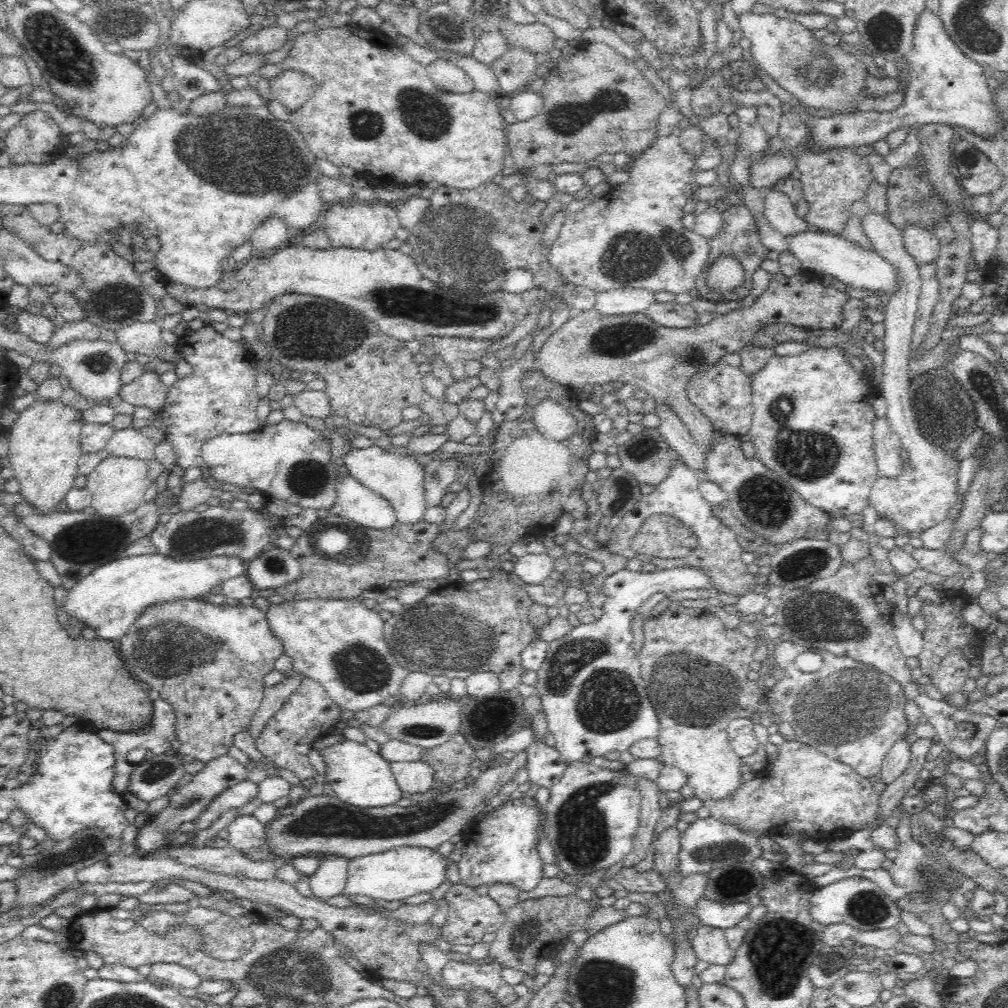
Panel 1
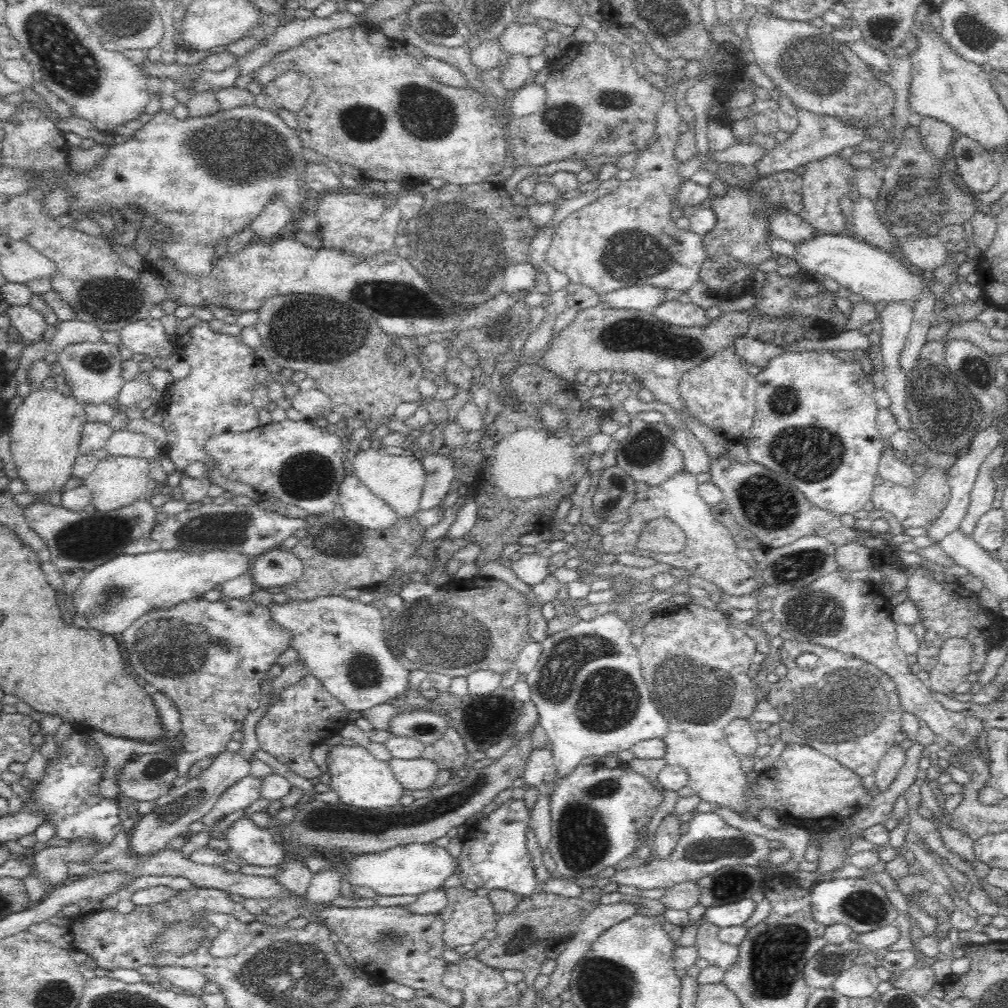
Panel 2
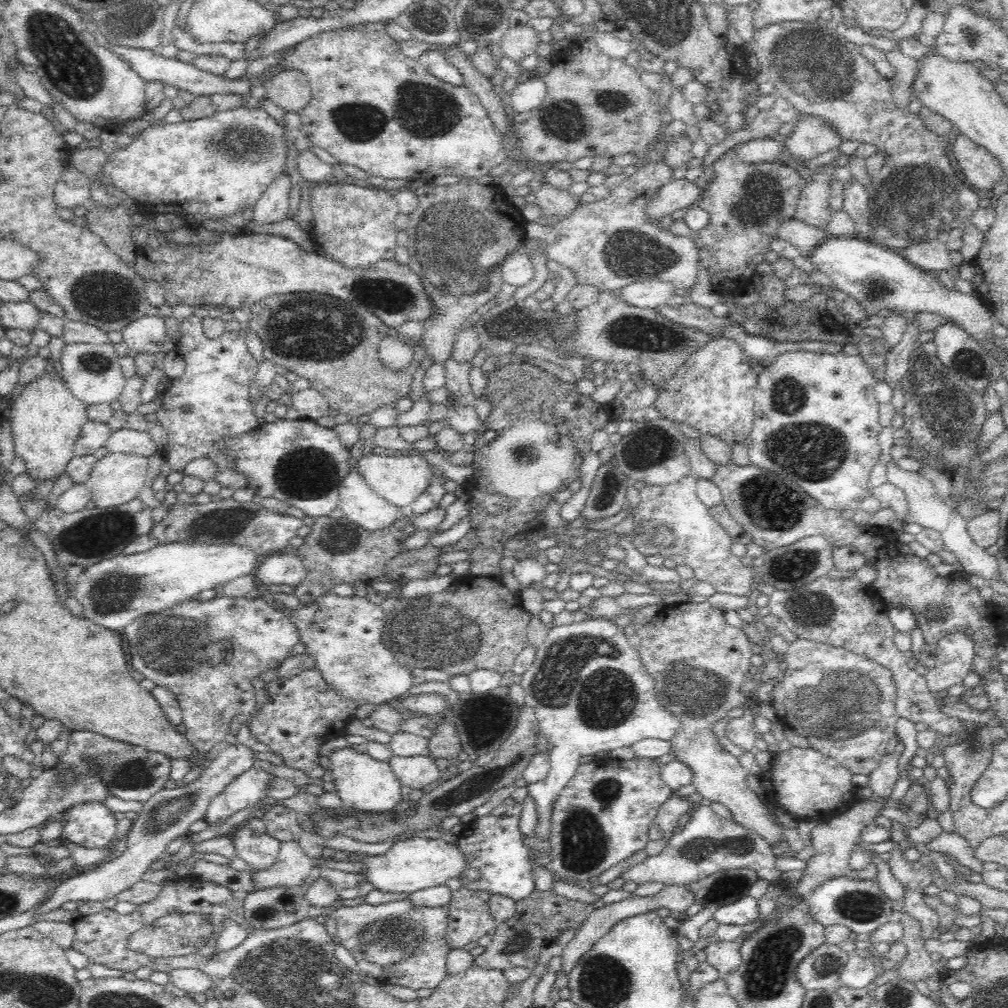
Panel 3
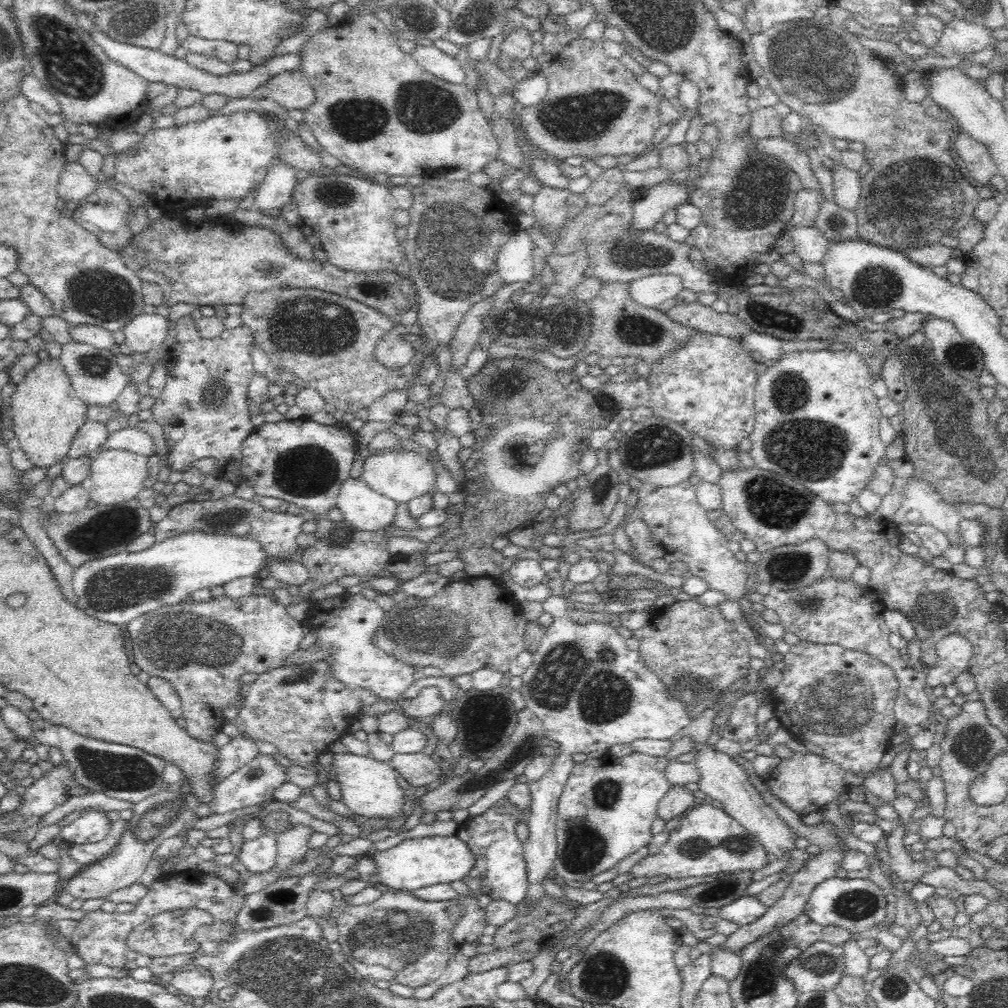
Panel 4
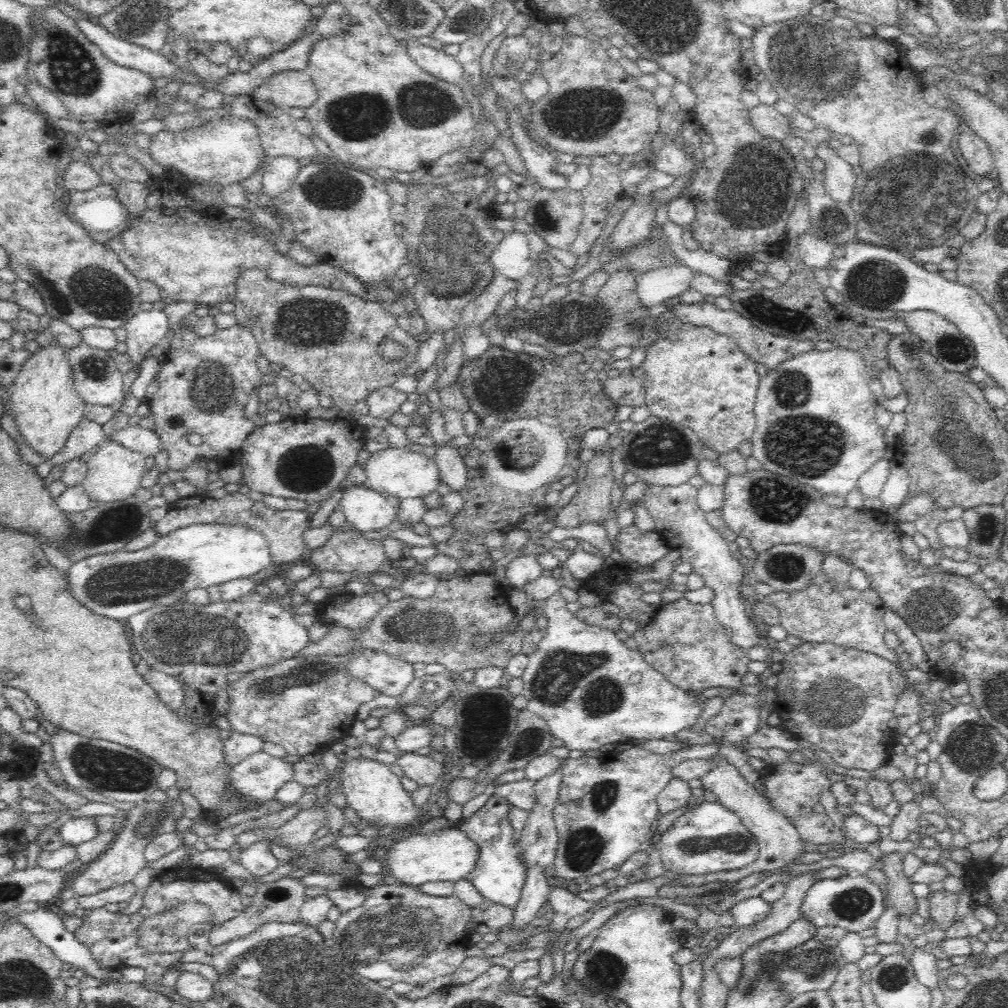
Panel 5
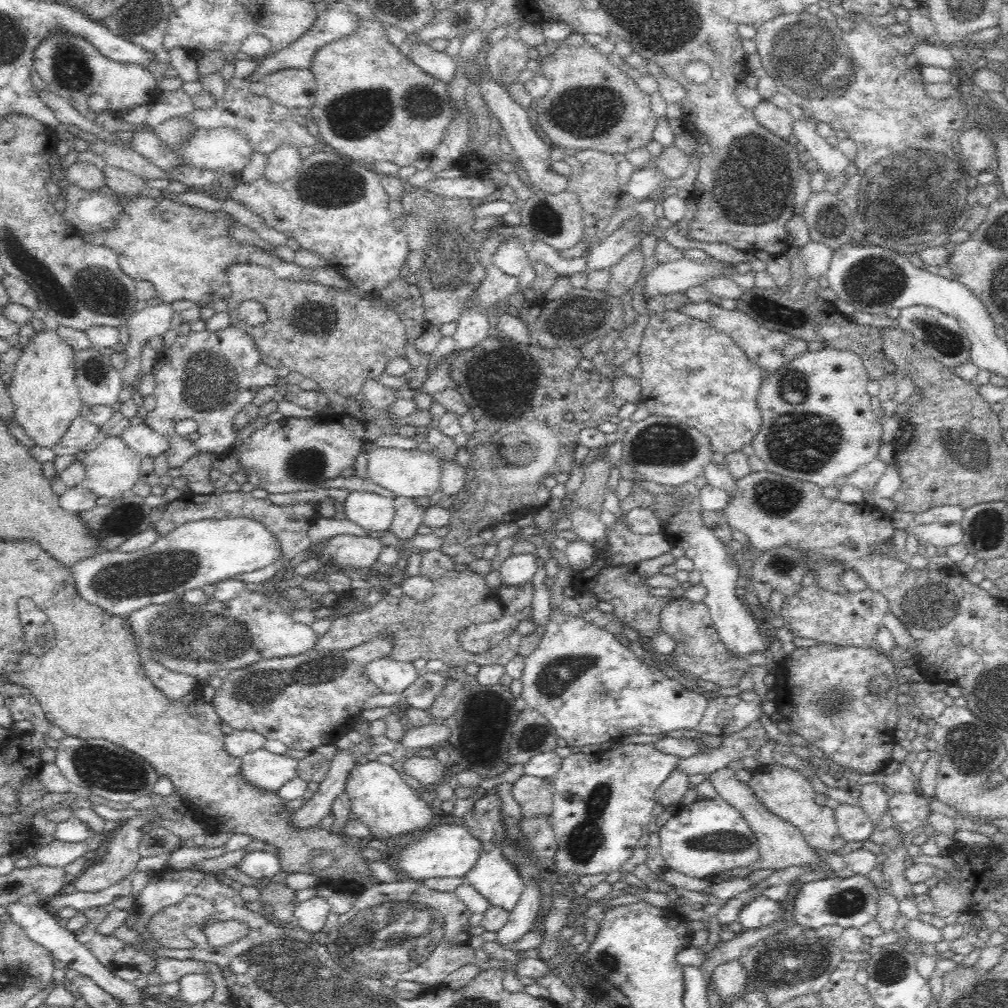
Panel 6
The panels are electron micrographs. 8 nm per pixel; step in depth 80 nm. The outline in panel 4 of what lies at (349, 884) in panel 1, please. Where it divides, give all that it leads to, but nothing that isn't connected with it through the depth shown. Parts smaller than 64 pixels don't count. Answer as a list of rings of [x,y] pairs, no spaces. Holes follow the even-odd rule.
[[[452,836],[406,838],[395,847],[368,855],[374,862],[372,884],[387,891],[412,892],[426,886],[462,881],[474,867],[474,856],[462,839]]]

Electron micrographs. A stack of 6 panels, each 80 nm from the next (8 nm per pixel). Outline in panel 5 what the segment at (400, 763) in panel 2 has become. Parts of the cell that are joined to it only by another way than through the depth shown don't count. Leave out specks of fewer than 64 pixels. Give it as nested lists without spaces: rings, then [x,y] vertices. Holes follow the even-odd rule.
[[[402,753],[394,764],[399,774],[408,777],[418,786],[432,785],[443,774],[443,765],[436,762],[430,755],[419,753]]]

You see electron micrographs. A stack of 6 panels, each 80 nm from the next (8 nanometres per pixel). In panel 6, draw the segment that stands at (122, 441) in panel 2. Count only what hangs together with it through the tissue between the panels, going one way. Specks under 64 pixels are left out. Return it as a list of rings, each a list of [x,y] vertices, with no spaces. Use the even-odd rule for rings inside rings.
[[[142,423],[126,428],[126,431],[123,431],[118,438],[124,442],[125,446],[138,453],[142,459],[155,458],[169,450],[169,443],[152,428]]]

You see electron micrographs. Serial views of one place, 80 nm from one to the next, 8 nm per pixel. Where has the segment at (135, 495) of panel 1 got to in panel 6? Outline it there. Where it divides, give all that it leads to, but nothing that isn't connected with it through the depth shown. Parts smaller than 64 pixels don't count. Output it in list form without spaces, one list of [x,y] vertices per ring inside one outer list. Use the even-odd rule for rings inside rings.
[[[106,437],[106,440],[94,450],[81,456],[86,467],[84,486],[96,498],[117,499],[132,492],[134,485],[139,481],[142,458],[134,450],[124,445],[118,437]]]

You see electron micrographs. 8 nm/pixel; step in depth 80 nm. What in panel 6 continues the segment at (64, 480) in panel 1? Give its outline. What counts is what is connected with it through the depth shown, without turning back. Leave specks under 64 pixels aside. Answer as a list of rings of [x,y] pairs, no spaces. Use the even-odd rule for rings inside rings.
[[[47,328],[36,333],[28,346],[21,349],[13,379],[8,388],[15,423],[38,448],[54,450],[66,436],[74,420],[80,418],[83,403],[75,386],[74,349],[62,341],[62,337]]]

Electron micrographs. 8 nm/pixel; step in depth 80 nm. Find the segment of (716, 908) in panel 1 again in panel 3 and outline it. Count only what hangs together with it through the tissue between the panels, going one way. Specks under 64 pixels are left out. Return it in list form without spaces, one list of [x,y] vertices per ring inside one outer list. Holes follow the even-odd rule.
[[[744,896],[733,904],[718,908],[711,919],[719,926],[744,926],[756,921],[759,914],[759,902],[750,896]]]

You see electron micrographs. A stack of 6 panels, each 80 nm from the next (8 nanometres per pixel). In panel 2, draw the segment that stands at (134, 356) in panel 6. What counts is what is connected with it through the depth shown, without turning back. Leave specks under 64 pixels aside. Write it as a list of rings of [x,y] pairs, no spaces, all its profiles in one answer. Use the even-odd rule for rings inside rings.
[[[152,317],[137,320],[118,331],[120,343],[133,354],[142,354],[149,360],[159,356],[166,361],[176,353],[176,347],[166,337],[164,326]]]

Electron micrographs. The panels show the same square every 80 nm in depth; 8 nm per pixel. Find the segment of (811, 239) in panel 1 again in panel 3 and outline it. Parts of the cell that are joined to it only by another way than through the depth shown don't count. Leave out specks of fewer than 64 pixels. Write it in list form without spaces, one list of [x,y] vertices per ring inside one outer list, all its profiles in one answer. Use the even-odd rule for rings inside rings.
[[[829,236],[818,242],[818,246],[810,252],[808,261],[812,263],[814,270],[824,272],[830,277],[837,290],[848,294],[851,298],[859,302],[860,306],[868,312],[868,314],[876,314],[882,308],[890,308],[895,310],[907,310],[908,312],[936,312],[946,318],[952,318],[958,327],[963,328],[973,339],[982,342],[984,338],[991,338],[993,320],[992,313],[988,311],[988,306],[978,295],[968,295],[962,291],[949,290],[938,280],[933,273],[921,271],[914,265],[910,264],[900,251],[884,248],[880,244],[872,243],[870,240],[858,238],[858,236]]]

